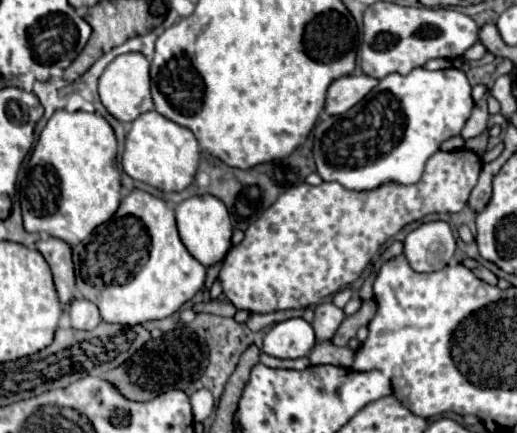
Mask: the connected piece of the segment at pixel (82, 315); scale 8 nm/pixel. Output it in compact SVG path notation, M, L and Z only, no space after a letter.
M78 299L78 301L72 301L70 305L70 321L72 321L72 327L74 329L84 329L84 331L90 331L94 329L102 319L100 319L100 313L98 313L98 307L86 299Z

